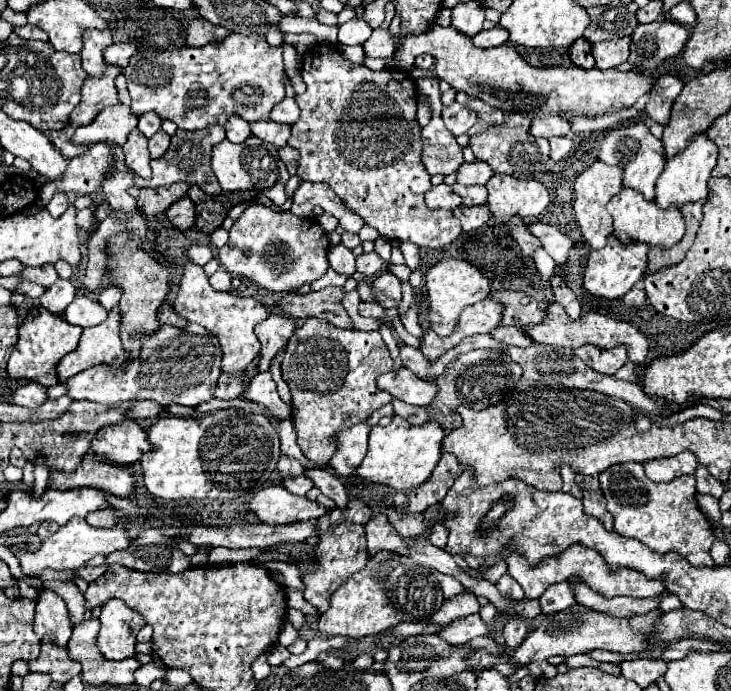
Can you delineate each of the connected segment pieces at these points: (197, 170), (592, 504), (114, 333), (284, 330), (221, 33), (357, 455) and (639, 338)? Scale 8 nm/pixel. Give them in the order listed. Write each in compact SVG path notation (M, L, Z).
M219 124L209 126L205 130L193 130L193 132L177 130L175 136L171 136L169 150L161 158L151 160L151 170L153 170L151 178L147 178L147 180L139 178L131 170L129 170L129 174L133 176L133 182L139 188L159 188L159 186L171 186L175 182L189 182L189 184L197 184L207 194L221 194L221 186L219 186L219 182L211 170L211 164L209 164L211 162L211 148L215 144L219 144L221 140L225 140L225 130Z
M577 474L575 476L577 484L583 490L583 512L587 516L593 516L597 520L601 520L605 524L607 530L613 528L613 516L605 510L605 498L603 492L599 488L599 480L597 476L585 476L585 474Z
M107 286L101 290L99 294L99 304L109 312L107 320L101 322L99 326L91 326L91 328L85 328L83 334L81 334L81 340L79 340L79 346L77 350L69 352L67 356L61 358L61 362L57 364L57 376L59 376L59 382L65 382L65 378L73 376L73 374L79 374L95 364L111 364L111 366L119 366L125 362L125 346L121 342L121 310L119 310L119 300L121 300L121 288L119 286Z
M269 310L269 316L255 326L255 334L261 342L261 362L259 362L259 372L269 370L271 358L285 346L285 342L293 336L297 324L293 318L277 314Z
M197 18L189 24L189 34L187 34L187 44L189 46L205 46L213 40L223 40L229 36L229 30L223 26L215 26L211 22L205 22L203 18Z
M367 422L355 424L349 430L337 434L339 448L337 454L331 458L331 466L337 470L339 476L353 476L357 466L363 462L367 452L367 436L371 426Z
M557 302L551 304L549 308L543 308L543 310L545 310L545 320L541 324L537 324L537 326L525 328L525 332L535 342L553 344L553 346L565 346L565 348L579 348L583 344L593 344L593 346L599 346L599 348L615 348L615 346L625 344L627 350L629 350L629 360L631 362L635 362L637 366L641 366L645 362L649 344L647 344L645 334L639 332L633 324L619 322L619 320L615 320L611 316L603 316L599 312L587 312L579 320L571 320Z

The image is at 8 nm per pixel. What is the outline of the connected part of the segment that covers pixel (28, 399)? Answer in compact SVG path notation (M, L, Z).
M29 382L27 386L17 388L17 390L11 394L9 402L11 402L11 404L19 404L19 406L25 406L25 408L35 410L35 408L41 406L41 402L47 400L45 390L47 390L47 388L41 386L41 384L37 384L37 382Z

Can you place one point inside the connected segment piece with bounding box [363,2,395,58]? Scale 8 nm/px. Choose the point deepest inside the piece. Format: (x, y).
(379, 45)

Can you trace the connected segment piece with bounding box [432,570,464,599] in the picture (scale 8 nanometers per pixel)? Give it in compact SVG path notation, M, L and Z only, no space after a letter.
M432 570L434 576L438 580L443 592L445 599L451 598L461 592L463 592L464 587L452 576L446 576L436 570Z

